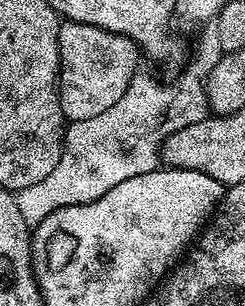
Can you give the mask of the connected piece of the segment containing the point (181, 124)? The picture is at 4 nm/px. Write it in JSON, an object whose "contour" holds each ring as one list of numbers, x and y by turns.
{"contour":[[210,26,198,40,198,49,194,52,194,61,178,76,175,84,161,84,150,76,139,74,132,78,128,90,119,98,104,114,96,114,96,118,84,118,67,123,62,138,62,153,60,162,56,162,56,170,44,178,36,186,28,186,24,191,17,193,16,199,20,206,20,214,24,214,26,223,36,226,44,218,61,208,67,208,73,204,88,204,96,202,112,186,120,186,120,182,128,182,128,178,147,176,159,167,162,154,162,143,172,134,184,130,186,126,192,126,196,122,207,119,208,105,206,102,206,79,212,74,212,68,222,57,220,38,216,38,216,30]]}

